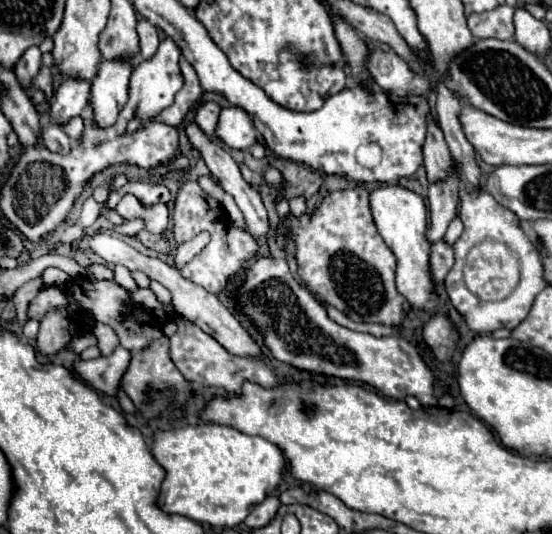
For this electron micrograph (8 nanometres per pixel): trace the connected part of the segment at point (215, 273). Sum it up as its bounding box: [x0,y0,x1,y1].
[172,183,256,293]

